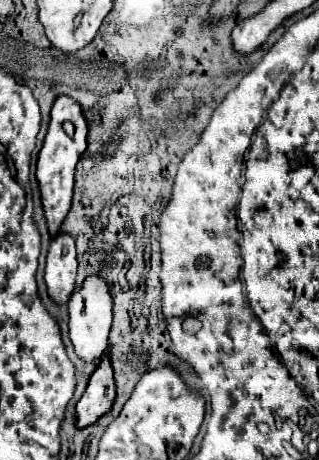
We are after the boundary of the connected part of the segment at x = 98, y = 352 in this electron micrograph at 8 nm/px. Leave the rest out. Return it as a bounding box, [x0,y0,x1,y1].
[68,277,112,361]

